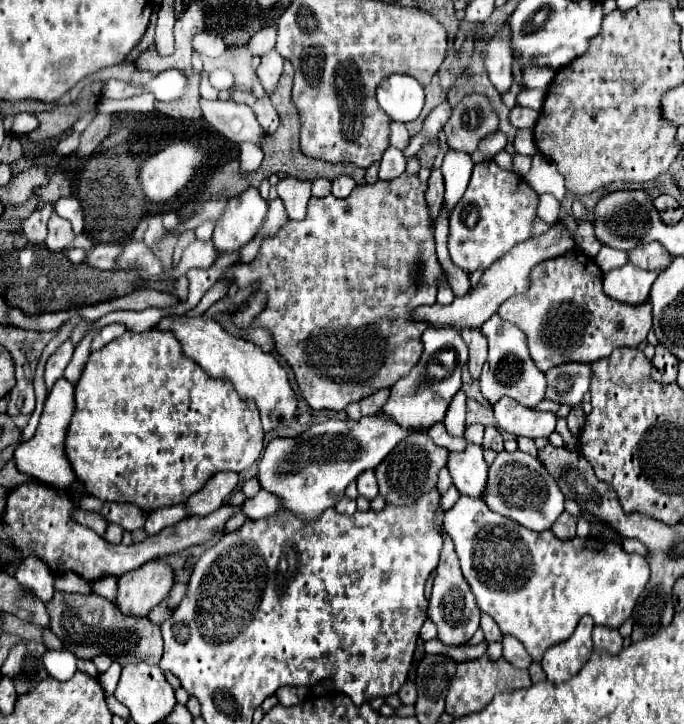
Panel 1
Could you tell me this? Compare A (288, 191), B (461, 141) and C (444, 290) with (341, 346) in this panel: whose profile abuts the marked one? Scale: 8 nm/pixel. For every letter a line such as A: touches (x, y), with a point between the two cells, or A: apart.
A: touches (305, 213)
B: apart
C: touches (437, 287)

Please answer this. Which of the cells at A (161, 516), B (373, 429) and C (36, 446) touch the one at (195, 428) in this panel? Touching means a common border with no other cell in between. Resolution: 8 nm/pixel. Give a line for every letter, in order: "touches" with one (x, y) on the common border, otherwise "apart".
A: touches (165, 506)
B: touches (262, 451)
C: touches (65, 436)

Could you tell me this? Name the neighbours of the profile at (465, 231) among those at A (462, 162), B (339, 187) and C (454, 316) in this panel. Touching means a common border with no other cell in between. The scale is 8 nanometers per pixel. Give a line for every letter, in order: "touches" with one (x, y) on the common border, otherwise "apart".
A: touches (465, 190)
B: apart
C: touches (507, 252)

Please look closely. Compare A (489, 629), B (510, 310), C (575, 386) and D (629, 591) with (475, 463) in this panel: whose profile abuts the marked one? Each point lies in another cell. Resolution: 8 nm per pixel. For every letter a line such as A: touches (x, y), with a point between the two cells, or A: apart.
A: apart
B: apart
C: apart
D: touches (471, 496)

